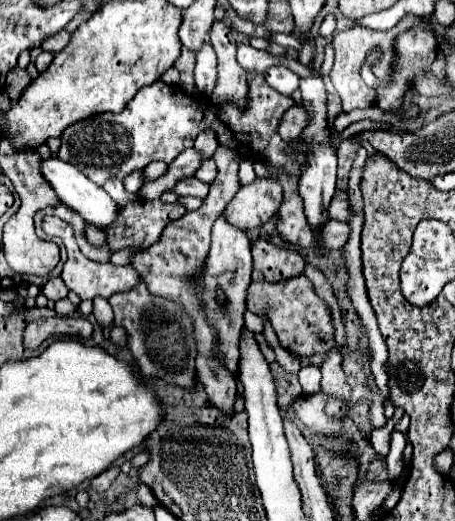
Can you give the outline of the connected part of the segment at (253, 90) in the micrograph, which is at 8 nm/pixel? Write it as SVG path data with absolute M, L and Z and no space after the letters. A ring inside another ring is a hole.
M247 73L247 83L249 103L247 107L243 107L243 111L239 111L239 107L231 107L231 103L227 103L227 107L215 107L215 103L207 99L203 99L203 103L197 99L195 103L195 99L185 95L181 87L155 81L153 85L137 91L135 99L131 99L129 105L115 115L113 123L107 119L107 115L99 115L95 123L93 119L87 119L75 123L71 129L65 129L57 155L59 159L67 159L67 163L75 163L75 167L79 167L79 171L83 171L93 183L105 185L105 181L109 179L123 181L129 173L141 171L153 161L171 163L183 149L193 147L193 141L201 131L213 129L219 145L231 147L245 159L249 157L267 165L269 177L277 179L283 187L283 203L277 211L277 235L285 243L309 249L313 243L313 235L307 227L303 199L297 191L307 149L301 139L293 139L291 143L287 143L277 133L283 113L287 111L287 107L295 105L295 99L271 89L265 81L265 75L261 73ZM291 149L297 153L297 157L287 155L287 151Z

